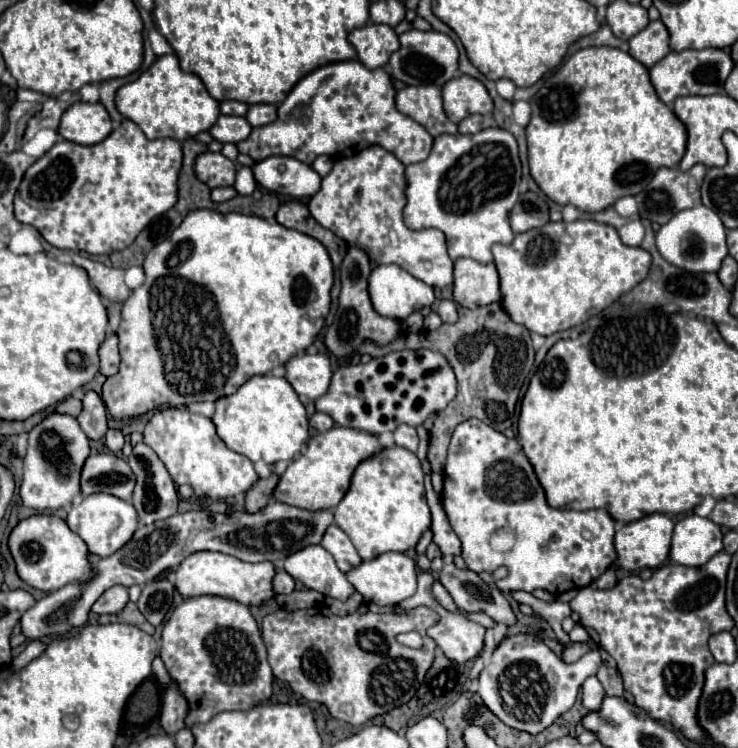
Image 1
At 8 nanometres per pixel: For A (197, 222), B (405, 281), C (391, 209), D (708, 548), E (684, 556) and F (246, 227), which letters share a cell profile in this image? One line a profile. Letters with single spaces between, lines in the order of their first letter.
A F
B
C
D E

